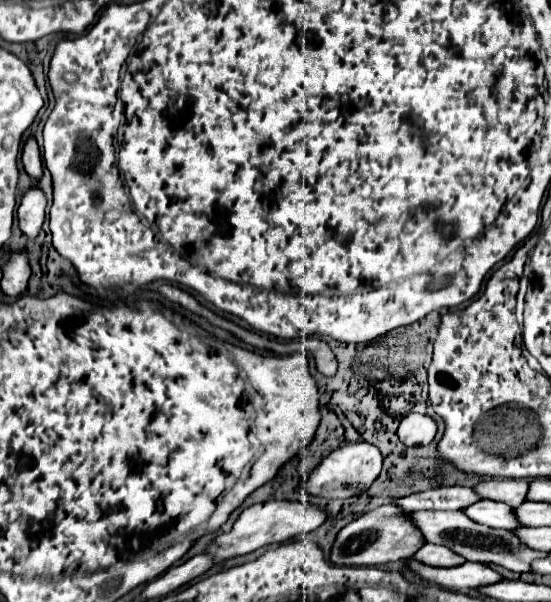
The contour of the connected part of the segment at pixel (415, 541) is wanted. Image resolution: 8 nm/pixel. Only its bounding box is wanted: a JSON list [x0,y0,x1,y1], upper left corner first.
[330,504,426,566]

